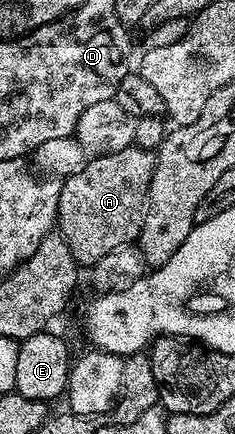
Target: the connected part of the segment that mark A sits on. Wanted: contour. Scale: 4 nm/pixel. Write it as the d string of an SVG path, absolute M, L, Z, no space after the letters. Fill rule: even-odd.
M132 147L90 164L59 185L57 233L65 239L76 265L94 267L110 253L138 242L155 163L154 156Z

